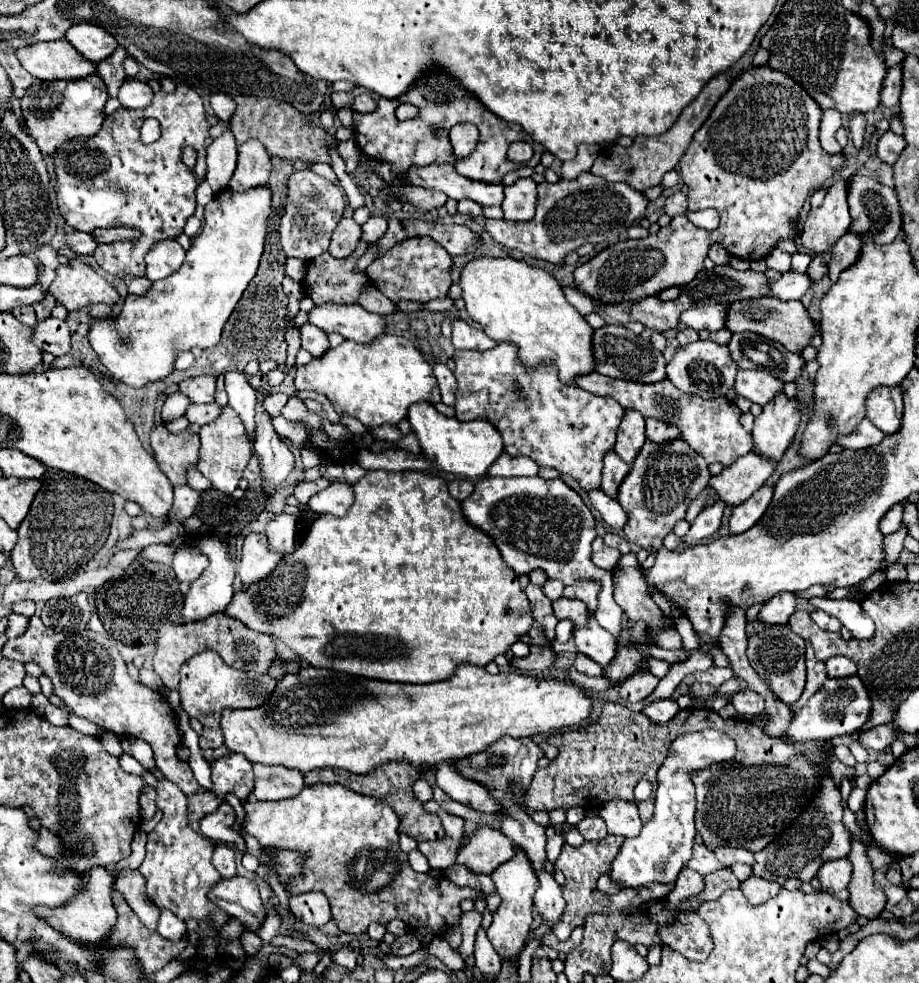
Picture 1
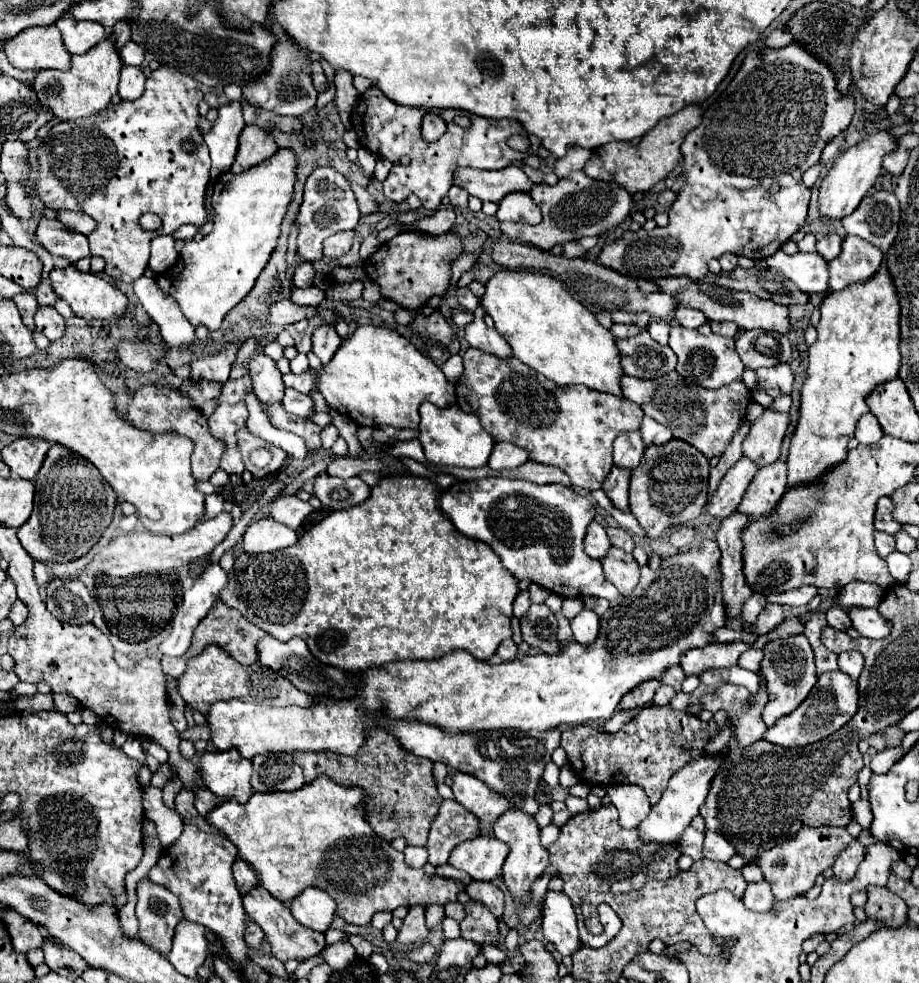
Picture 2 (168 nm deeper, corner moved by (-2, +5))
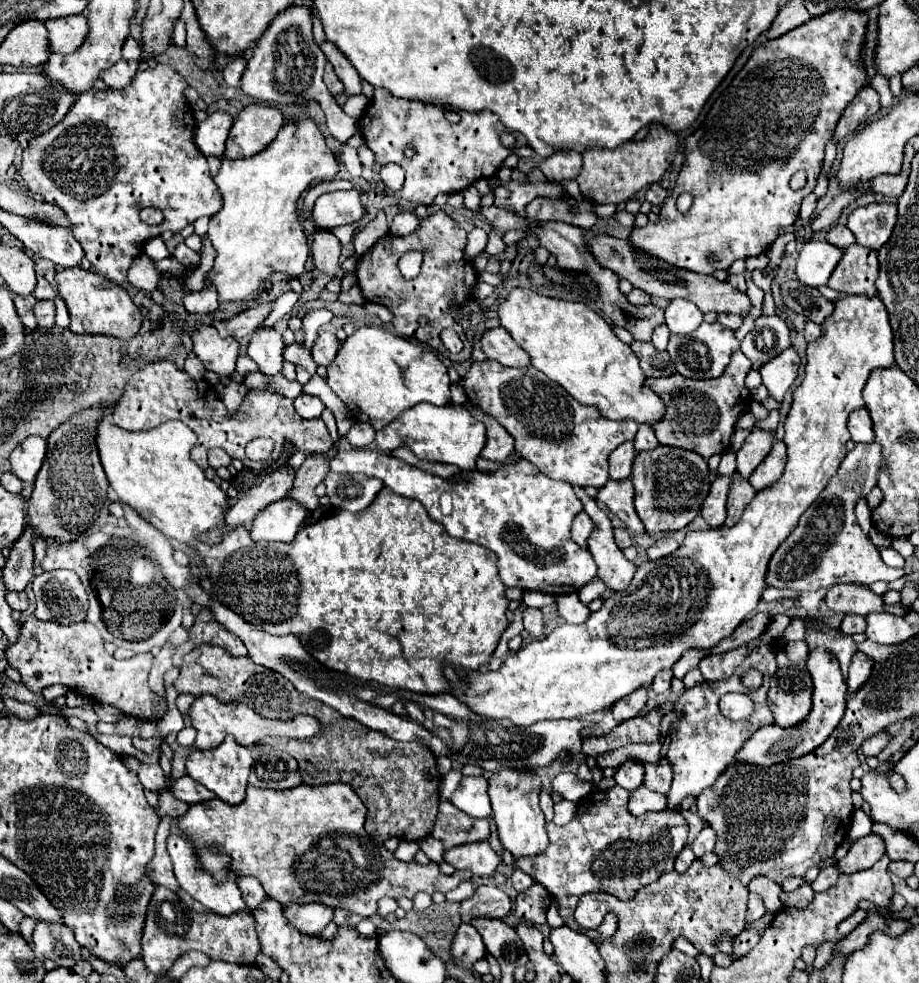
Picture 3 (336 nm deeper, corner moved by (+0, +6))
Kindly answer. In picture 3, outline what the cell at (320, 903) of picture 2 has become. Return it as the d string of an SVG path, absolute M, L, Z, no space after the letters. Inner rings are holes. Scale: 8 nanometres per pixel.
M321 903L285 907L287 921L303 935L317 935L333 921L333 909Z

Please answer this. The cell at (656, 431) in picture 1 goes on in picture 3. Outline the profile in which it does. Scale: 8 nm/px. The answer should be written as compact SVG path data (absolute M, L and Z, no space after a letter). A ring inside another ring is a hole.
M641 425L635 439L633 439L633 445L635 445L635 451L651 451L659 445L659 441L649 425Z

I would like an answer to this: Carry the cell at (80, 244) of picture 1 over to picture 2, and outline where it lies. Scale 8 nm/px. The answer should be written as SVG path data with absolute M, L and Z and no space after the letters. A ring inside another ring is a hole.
M41 218L39 228L37 228L37 240L53 256L63 256L69 262L91 256L87 236L83 236L79 232L69 232L69 228L65 228L59 220Z

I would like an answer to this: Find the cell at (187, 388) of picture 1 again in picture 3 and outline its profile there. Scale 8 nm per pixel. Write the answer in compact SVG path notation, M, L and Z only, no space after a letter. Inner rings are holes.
M201 323L193 333L193 351L199 355L207 371L223 377L235 375L239 343L233 337L219 337L213 325Z

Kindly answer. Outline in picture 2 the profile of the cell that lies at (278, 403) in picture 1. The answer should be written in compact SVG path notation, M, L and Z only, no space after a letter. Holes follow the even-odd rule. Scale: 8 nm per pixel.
M285 388L283 396L283 406L287 412L297 414L297 416L311 416L313 414L313 400L307 394L293 392L293 388Z

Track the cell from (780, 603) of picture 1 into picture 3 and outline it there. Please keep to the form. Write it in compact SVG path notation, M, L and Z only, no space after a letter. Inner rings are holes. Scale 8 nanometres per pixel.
M757 613L755 617L743 621L743 623L735 629L735 633L733 633L733 643L731 643L729 649L739 649L739 647L747 645L749 641L757 639L757 637L765 631L767 623L769 623L769 615L765 615L765 613Z

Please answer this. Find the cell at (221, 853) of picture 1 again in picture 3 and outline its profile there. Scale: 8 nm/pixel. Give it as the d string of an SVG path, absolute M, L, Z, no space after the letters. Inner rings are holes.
M239 877L239 879L237 879L237 885L239 885L239 889L241 889L243 901L247 903L247 907L249 907L251 911L257 909L257 907L263 903L263 899L267 897L265 891L263 891L263 887L261 887L261 883L259 883L255 877Z

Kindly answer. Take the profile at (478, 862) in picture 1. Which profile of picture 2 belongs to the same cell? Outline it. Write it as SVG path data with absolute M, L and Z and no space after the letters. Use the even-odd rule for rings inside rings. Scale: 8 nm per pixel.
M477 836L459 844L451 856L449 864L465 870L473 880L495 880L501 874L501 866L509 854L509 846L495 836Z

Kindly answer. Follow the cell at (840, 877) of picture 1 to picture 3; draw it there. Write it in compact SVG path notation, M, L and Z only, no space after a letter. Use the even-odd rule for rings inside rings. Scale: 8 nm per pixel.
M869 833L867 837L853 843L847 855L837 863L841 873L857 873L863 869L871 869L881 855L885 853L885 843L877 833Z

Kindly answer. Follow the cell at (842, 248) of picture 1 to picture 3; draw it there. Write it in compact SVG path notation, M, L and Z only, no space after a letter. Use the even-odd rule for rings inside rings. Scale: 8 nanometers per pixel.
M853 243L829 277L829 287L843 295L875 297L875 279L879 273L877 251Z

